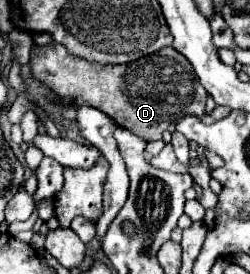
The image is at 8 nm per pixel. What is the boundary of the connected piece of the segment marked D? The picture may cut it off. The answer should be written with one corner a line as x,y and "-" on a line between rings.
51,41
45,47
37,47
31,53
33,77
47,83
57,95
75,99
77,107
95,107
117,121
119,127
127,127
145,141
157,141
159,131
177,123
185,115
203,115
207,91
201,87
197,75
193,75
191,63
173,47
143,57
127,65
99,65
85,59
75,59
63,45

